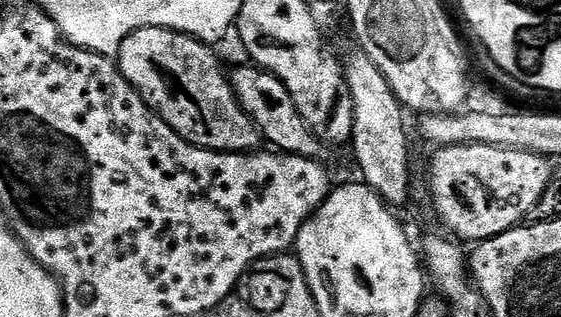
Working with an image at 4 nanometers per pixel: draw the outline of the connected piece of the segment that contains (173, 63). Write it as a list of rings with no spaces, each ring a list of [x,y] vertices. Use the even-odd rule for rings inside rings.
[[[141,29],[132,31],[132,35],[120,43],[116,64],[126,82],[142,96],[146,106],[190,145],[198,145],[201,149],[211,149],[217,153],[249,153],[257,150],[260,145],[258,128],[242,110],[227,70],[222,70],[217,55],[210,49],[213,48],[207,42],[186,33],[175,33],[172,29]]]

